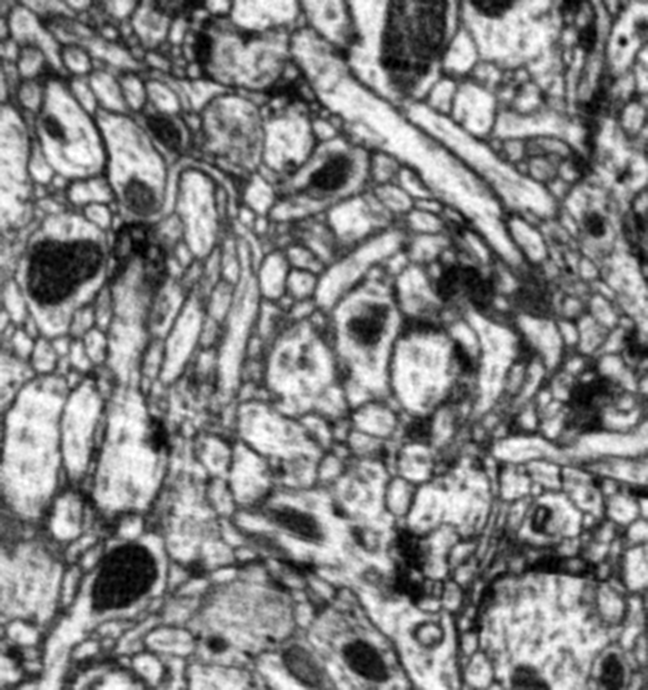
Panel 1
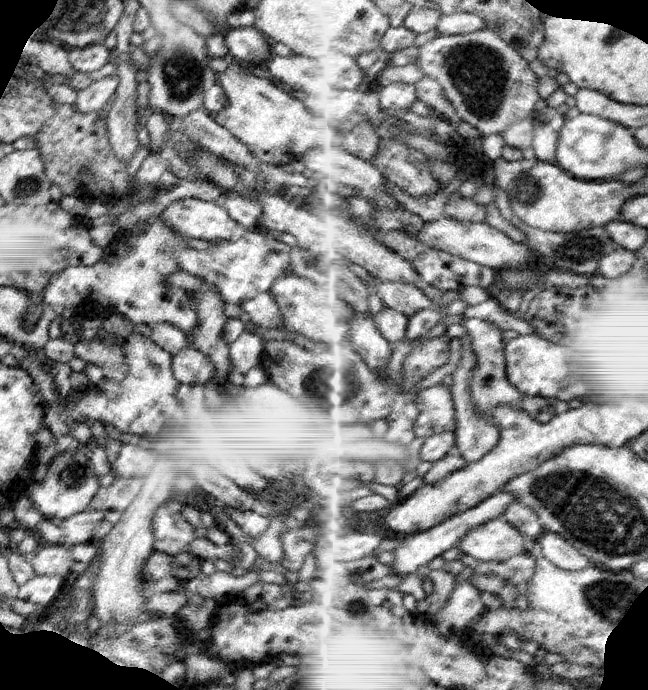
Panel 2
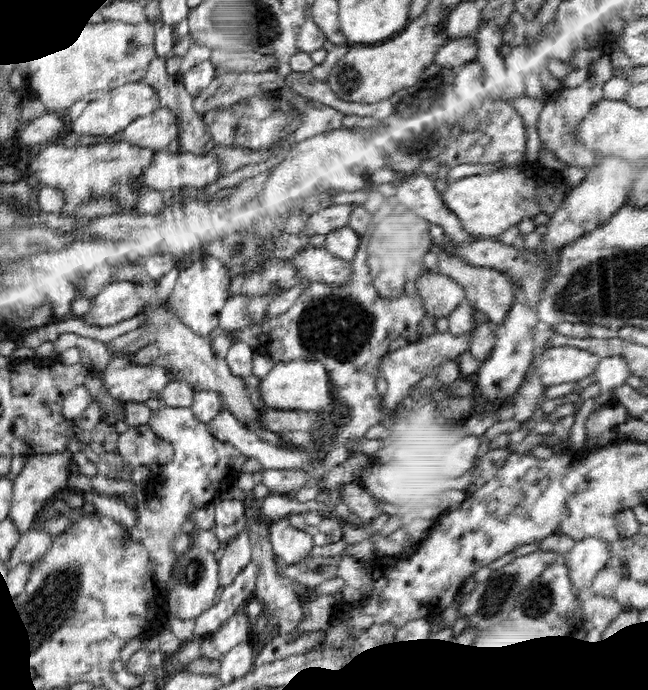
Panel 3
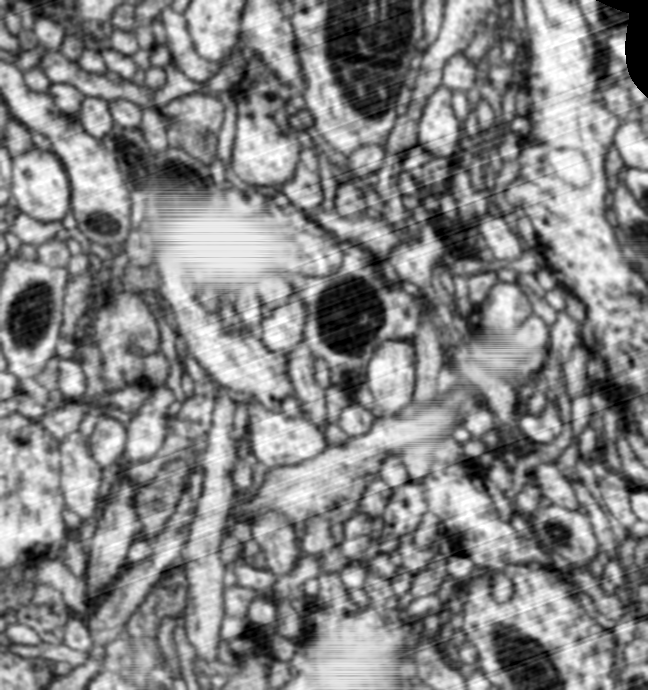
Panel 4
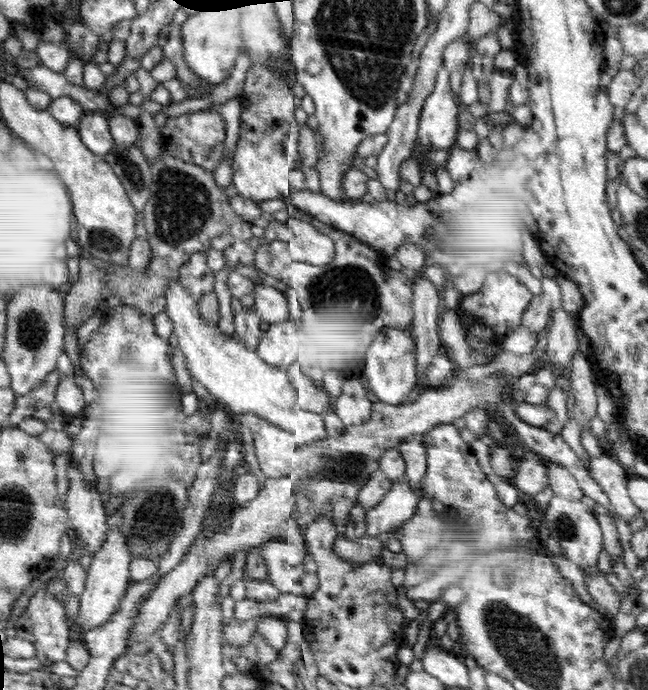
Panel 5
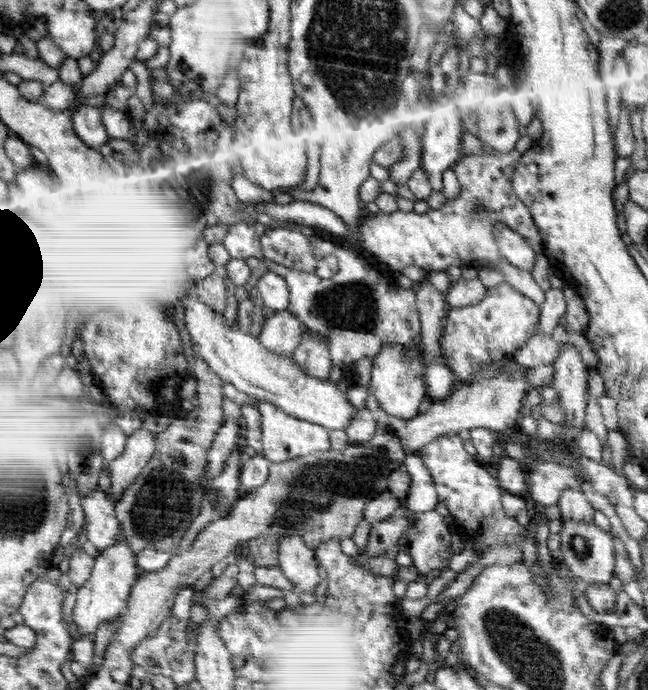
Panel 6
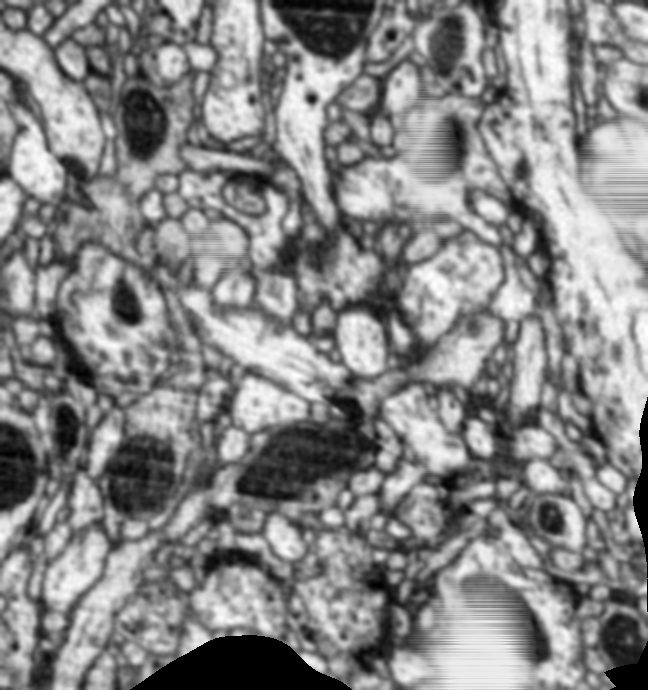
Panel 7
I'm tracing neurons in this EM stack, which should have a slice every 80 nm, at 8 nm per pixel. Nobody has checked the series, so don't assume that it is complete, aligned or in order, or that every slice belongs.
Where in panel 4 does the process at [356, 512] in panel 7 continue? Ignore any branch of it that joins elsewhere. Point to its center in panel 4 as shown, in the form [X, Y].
[455, 491]

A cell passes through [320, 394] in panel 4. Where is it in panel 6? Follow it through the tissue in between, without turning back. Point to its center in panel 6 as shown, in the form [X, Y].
[312, 355]

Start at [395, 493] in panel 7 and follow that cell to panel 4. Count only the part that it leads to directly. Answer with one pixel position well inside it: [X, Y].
[418, 459]

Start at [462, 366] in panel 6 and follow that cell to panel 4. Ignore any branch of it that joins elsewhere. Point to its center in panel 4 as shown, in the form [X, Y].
[497, 318]

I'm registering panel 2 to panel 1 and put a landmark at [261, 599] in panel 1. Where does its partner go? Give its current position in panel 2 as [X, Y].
[98, 179]

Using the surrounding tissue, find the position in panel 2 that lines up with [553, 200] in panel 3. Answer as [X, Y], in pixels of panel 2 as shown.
[586, 397]

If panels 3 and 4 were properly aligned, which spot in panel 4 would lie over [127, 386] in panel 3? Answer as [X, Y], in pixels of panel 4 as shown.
[356, 541]

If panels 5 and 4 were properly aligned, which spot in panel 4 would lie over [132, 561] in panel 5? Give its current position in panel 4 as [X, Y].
[131, 548]

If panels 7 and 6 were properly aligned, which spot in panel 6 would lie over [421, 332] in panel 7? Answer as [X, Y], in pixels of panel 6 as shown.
[456, 375]

